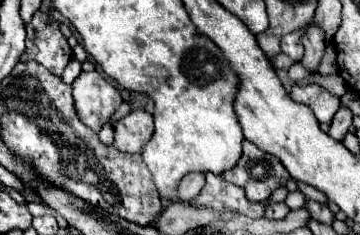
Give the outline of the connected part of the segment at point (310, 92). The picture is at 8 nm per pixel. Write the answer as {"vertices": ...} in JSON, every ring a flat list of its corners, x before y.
{"vertices":[[308,84,304,88,292,88,292,100,306,104,318,118,318,122,332,122,336,110,340,108,340,100,332,96,328,90,320,88,318,84]]}

